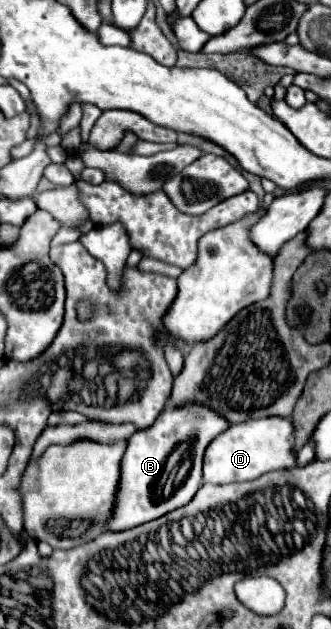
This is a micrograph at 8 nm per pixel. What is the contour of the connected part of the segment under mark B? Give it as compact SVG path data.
M185 406L185 410L163 410L157 418L157 422L149 430L139 430L127 440L127 450L121 460L121 482L115 492L115 506L111 510L107 530L109 532L123 532L125 528L133 528L139 524L145 524L153 518L159 518L175 508L185 506L193 494L201 488L201 462L203 452L209 446L209 442L227 430L229 424L225 418L219 418L219 414L213 414L211 410L197 410L197 406Z

